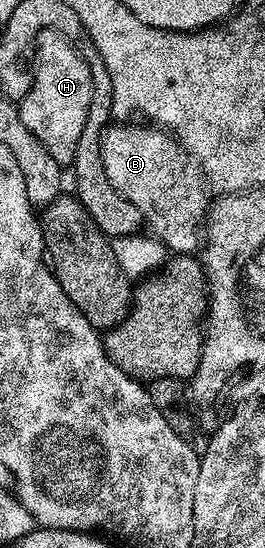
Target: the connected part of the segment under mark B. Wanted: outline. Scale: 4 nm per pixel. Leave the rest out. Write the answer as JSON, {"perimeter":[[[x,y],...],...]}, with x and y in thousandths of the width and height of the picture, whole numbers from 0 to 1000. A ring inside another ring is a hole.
{"perimeter":[[[445,221],[385,241],[377,286],[392,286],[392,316],[408,316],[423,345],[438,345],[438,352],[513,374],[540,401],[558,411],[566,407],[570,423],[615,442],[630,456],[668,464],[743,460],[755,451],[755,423],[785,391],[781,330],[758,310],[713,312],[702,307],[706,276],[638,237],[596,228],[566,230],[574,232],[502,232],[491,221]]]}

